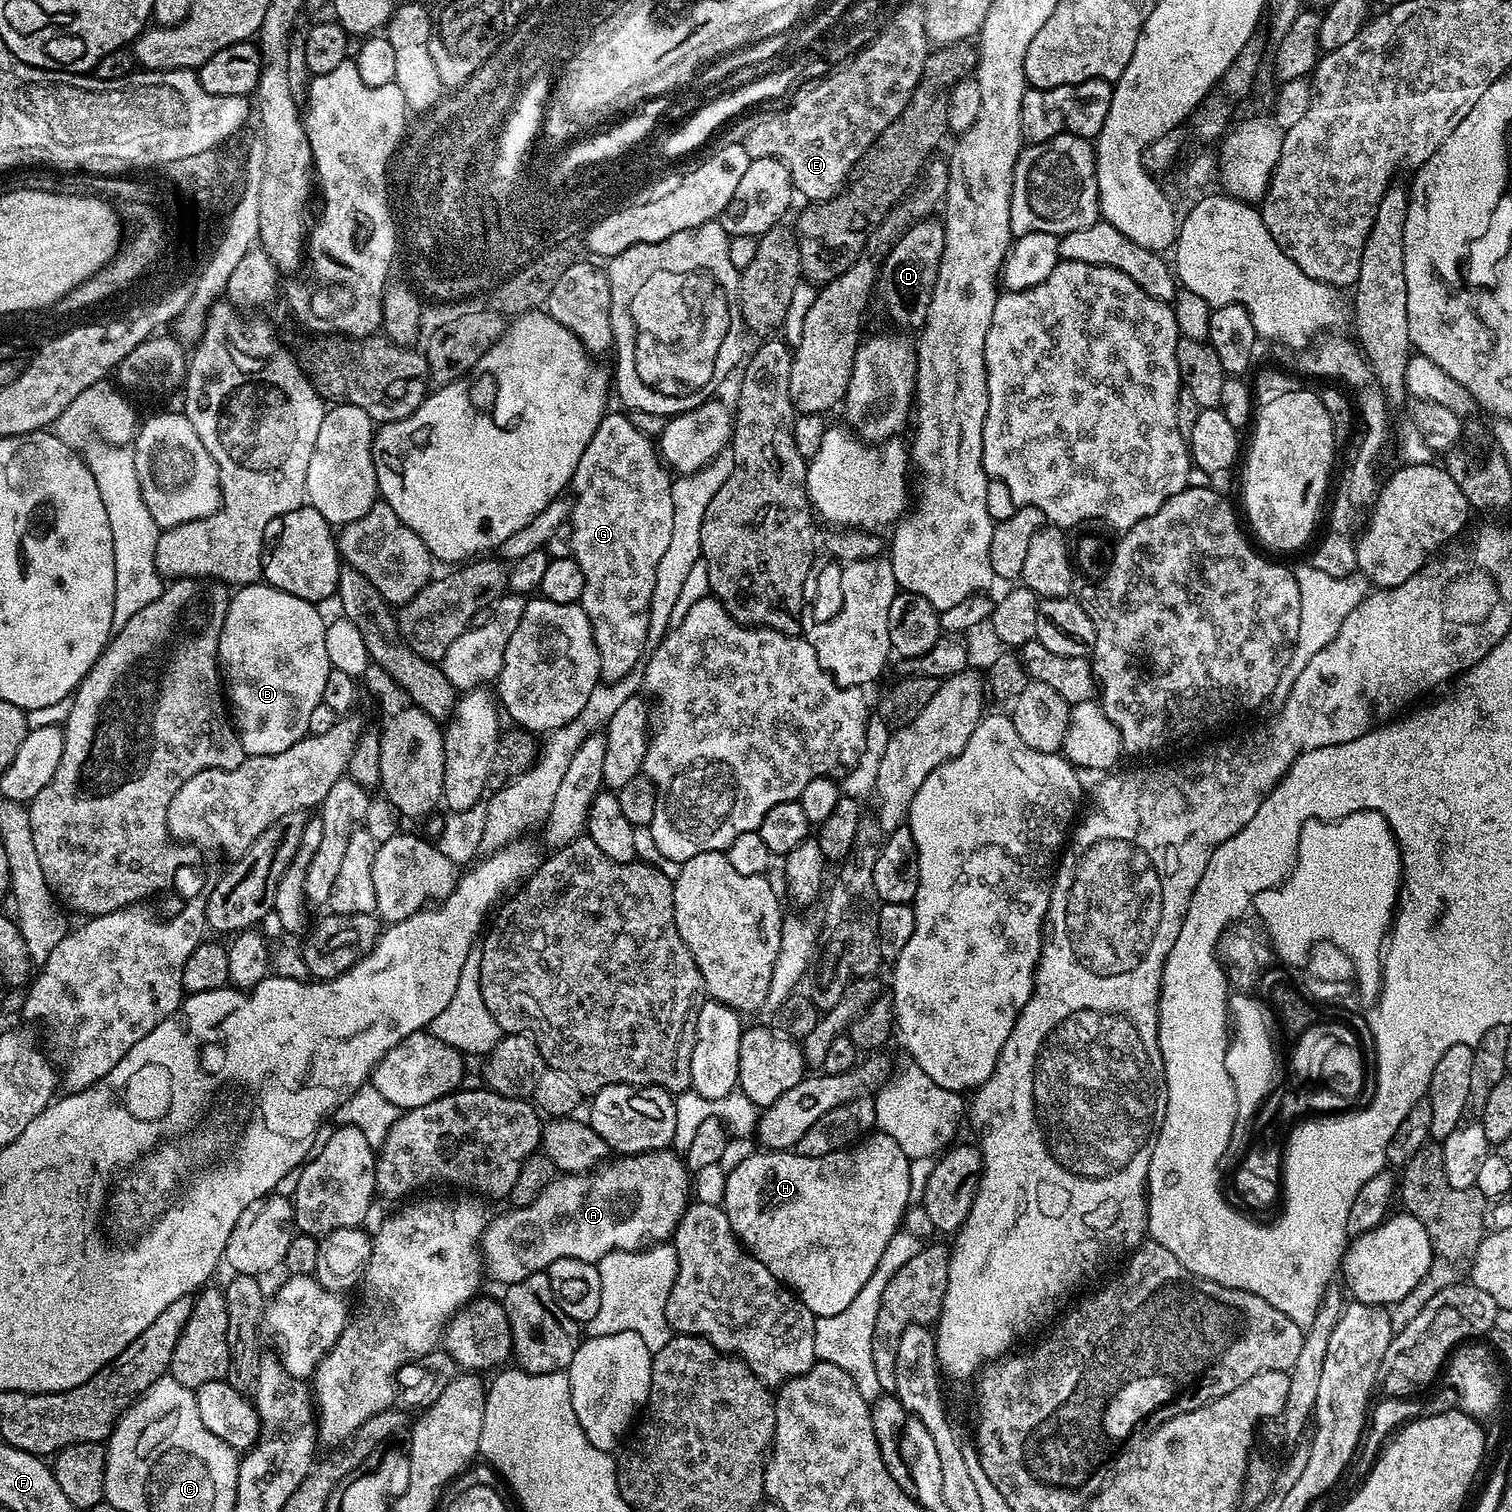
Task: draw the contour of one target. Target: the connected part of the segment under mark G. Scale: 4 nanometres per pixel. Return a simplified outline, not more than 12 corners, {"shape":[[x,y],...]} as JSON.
{"shape":[[627,413],[570,485],[600,678],[649,647],[673,477]]}

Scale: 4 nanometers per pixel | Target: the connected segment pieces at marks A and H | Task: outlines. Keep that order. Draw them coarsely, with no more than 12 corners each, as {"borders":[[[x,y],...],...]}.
{"borders":[[[679,1151],[557,1175],[480,1237],[501,1285],[558,1258],[667,1241],[690,1203]],[[881,1131],[759,1151],[732,1233],[813,1316],[854,1302],[910,1207]]]}

